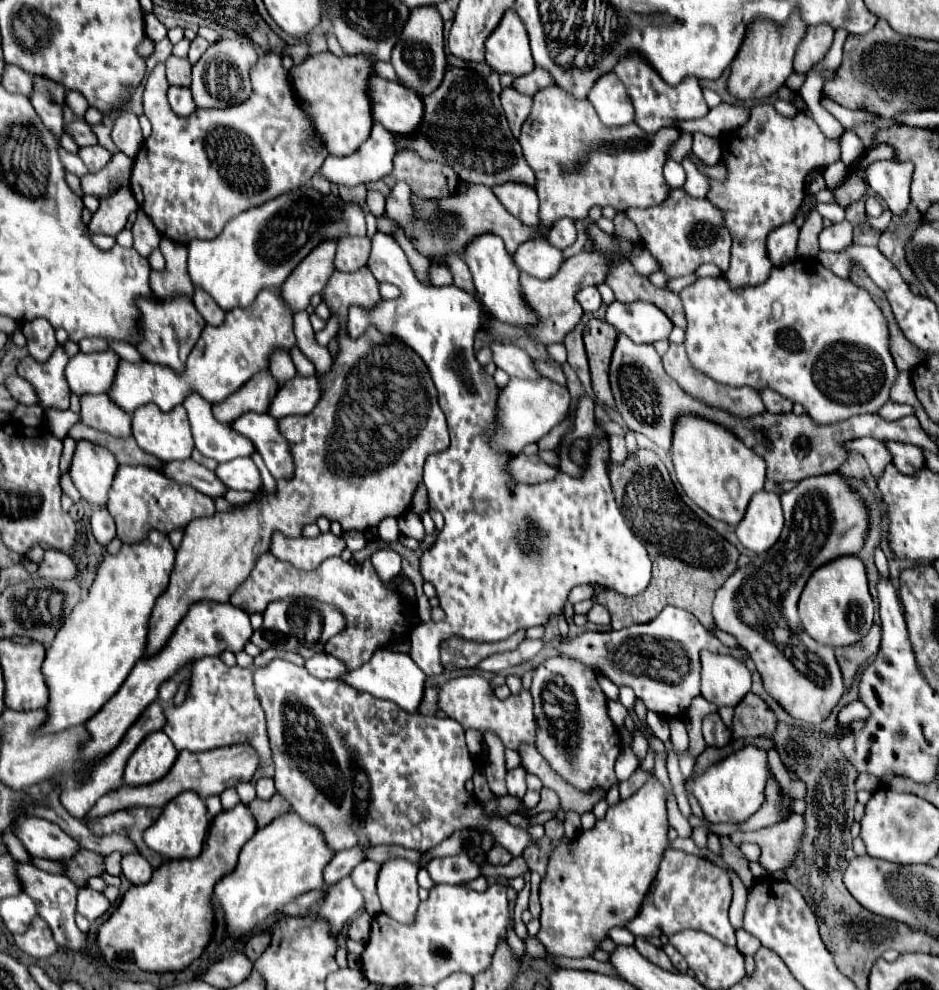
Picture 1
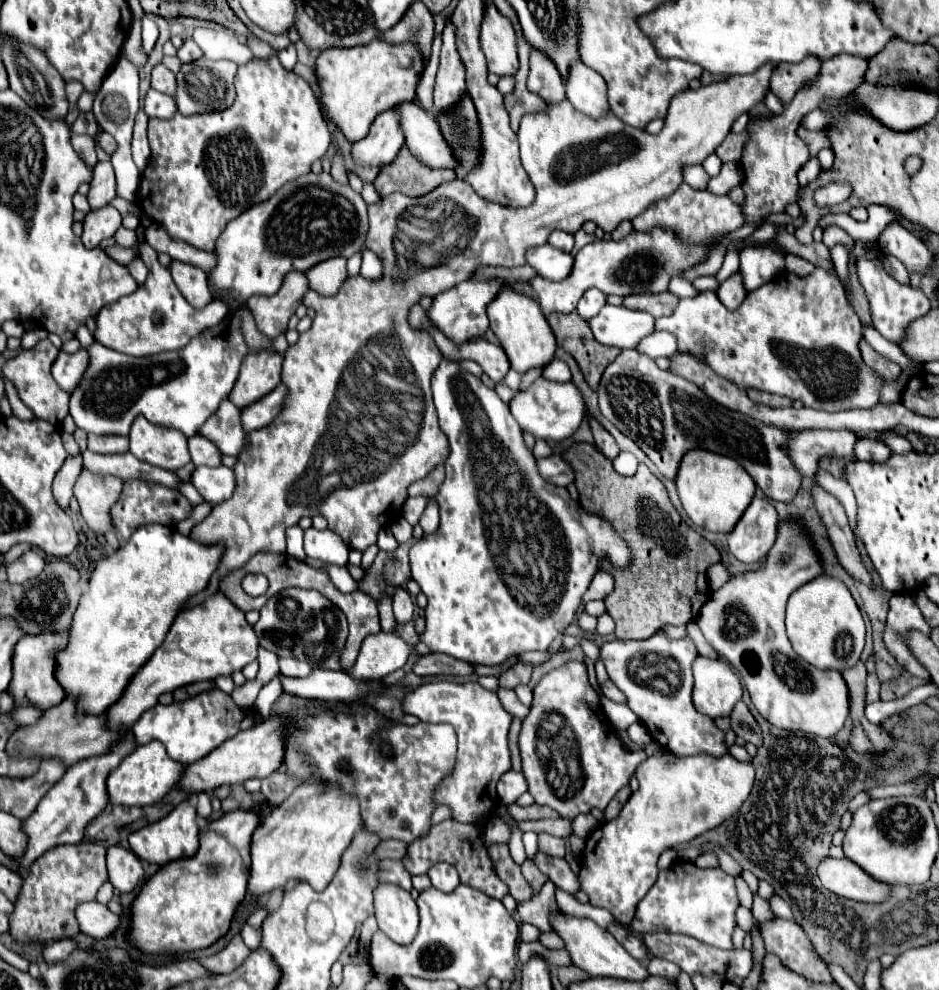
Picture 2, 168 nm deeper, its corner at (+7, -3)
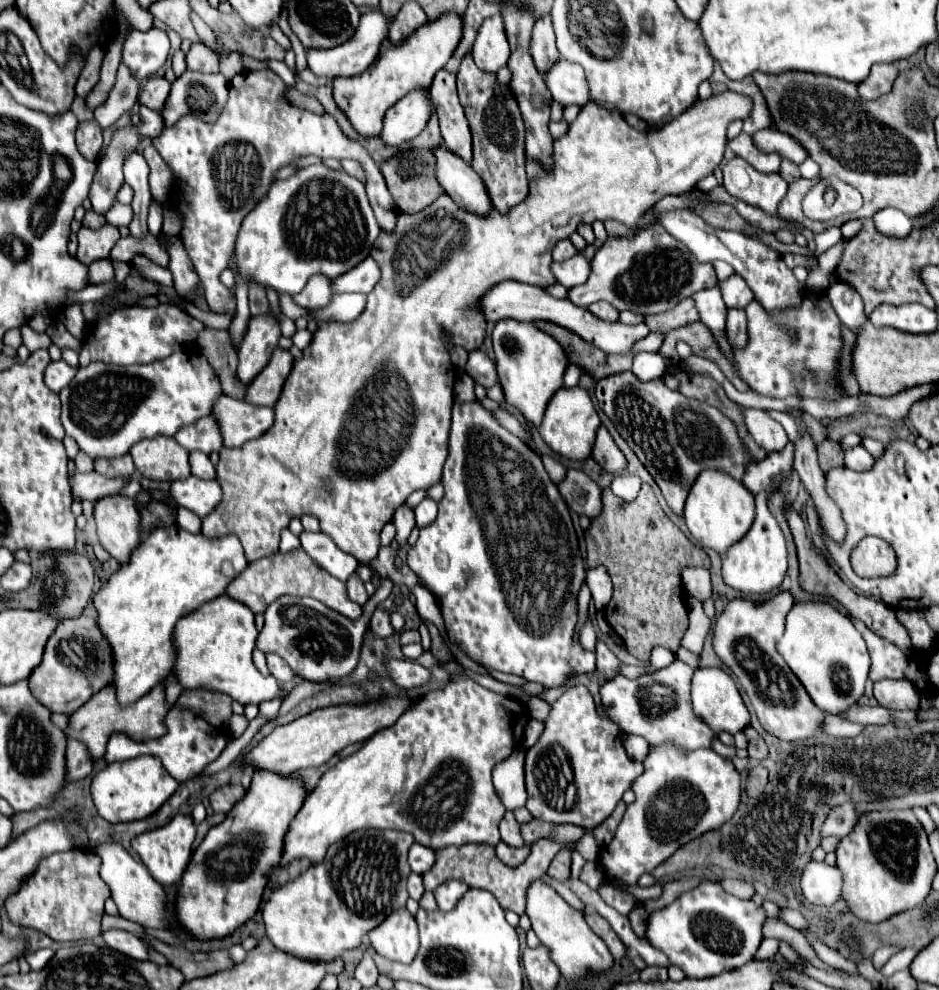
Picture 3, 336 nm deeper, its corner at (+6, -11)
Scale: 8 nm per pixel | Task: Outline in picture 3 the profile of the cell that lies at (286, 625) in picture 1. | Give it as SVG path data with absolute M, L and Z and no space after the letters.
M382 578L380 588L371 596L364 605L364 613L360 619L352 621L324 603L310 599L310 597L292 597L284 595L276 599L266 611L264 611L264 629L258 635L256 647L264 653L272 651L286 659L290 669L306 679L314 681L326 681L326 679L338 679L348 673L358 663L360 647L362 647L362 635L368 629L370 617L376 609L376 605L386 600L393 588L393 583L388 578Z

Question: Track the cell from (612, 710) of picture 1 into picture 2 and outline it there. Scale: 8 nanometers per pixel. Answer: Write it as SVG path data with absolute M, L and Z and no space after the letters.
M635 723L635 725L631 725L631 727L627 729L627 733L629 733L629 737L631 737L635 743L639 743L639 745L645 745L645 743L649 743L649 739L651 739L651 735L647 733L647 729L645 729L641 723Z

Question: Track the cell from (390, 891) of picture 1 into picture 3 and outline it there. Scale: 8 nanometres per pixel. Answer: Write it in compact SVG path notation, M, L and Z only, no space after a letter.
M392 911L384 923L368 933L370 945L380 957L398 963L412 963L418 953L418 927L416 919L406 911Z

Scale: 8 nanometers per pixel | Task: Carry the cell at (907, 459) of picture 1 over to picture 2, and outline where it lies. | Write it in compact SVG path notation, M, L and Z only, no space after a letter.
M859 439L855 445L855 455L863 461L887 461L887 457L891 457L893 453L891 449L887 449L887 445L881 445L881 441Z

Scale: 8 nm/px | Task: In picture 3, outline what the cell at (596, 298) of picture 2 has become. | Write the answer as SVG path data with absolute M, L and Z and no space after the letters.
M598 301L598 303L592 303L588 307L588 311L604 321L618 321L618 315L620 311L616 311L616 307L612 307L610 303L604 303L604 301Z

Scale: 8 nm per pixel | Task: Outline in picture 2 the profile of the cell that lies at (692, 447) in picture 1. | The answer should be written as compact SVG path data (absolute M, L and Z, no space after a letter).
M689 449L683 455L675 485L689 519L711 533L729 533L755 495L755 481L751 481L751 475L739 467L735 457L723 457L705 449Z

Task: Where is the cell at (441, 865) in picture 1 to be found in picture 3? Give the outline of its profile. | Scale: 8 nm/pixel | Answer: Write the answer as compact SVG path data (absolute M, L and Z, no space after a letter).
M446 881L444 885L440 885L434 895L436 895L436 901L438 901L438 907L440 911L452 911L456 907L456 903L460 901L460 897L468 891L468 885L464 885L462 881Z

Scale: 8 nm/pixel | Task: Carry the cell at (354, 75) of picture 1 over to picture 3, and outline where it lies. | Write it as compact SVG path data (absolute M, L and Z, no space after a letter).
M442 13L436 21L424 23L416 33L404 39L404 43L392 43L388 39L380 45L378 59L356 77L334 79L334 99L338 107L348 115L352 127L366 137L380 135L384 113L400 101L408 91L428 87L448 59L452 57L456 45L462 39L462 15L458 13Z

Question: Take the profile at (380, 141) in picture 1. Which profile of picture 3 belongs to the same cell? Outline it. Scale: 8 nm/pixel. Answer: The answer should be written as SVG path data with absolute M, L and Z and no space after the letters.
M414 89L412 93L404 95L392 109L388 109L380 137L386 145L400 145L410 141L422 133L434 113L436 103L430 97L430 89Z

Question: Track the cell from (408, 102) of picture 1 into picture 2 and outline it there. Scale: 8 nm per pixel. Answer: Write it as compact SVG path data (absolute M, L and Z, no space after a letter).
M413 101L399 103L393 109L399 109L399 123L403 125L407 149L411 149L411 153L423 165L443 169L455 167L455 159L431 113L427 113Z

